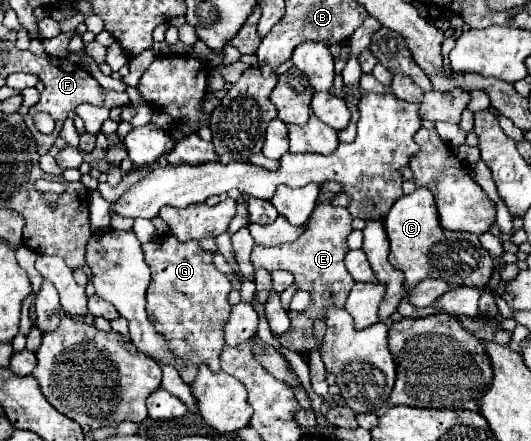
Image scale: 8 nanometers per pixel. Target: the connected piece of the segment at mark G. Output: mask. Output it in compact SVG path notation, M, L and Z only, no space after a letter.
M160 235L156 241L142 245L142 251L144 251L146 265L152 269L152 281L150 281L148 293L146 293L146 301L148 301L146 313L148 313L148 319L152 321L152 325L158 329L158 333L164 337L166 347L182 361L182 365L178 367L182 381L190 385L196 379L196 371L202 363L208 365L212 371L220 371L220 353L224 347L222 329L230 315L228 293L230 293L232 285L230 285L228 277L214 267L212 253L204 251L200 247L200 243L196 243L196 241L180 243L178 239L174 239L174 235Z

